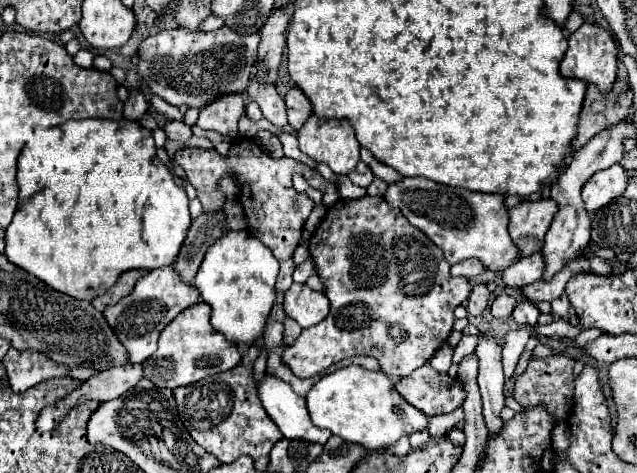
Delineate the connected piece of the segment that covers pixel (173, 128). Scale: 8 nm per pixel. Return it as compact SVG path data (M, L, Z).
M167 120L165 126L163 126L163 130L165 130L165 134L167 134L169 140L179 140L179 142L191 138L191 134L193 134L191 128L185 122L177 122L177 120Z

